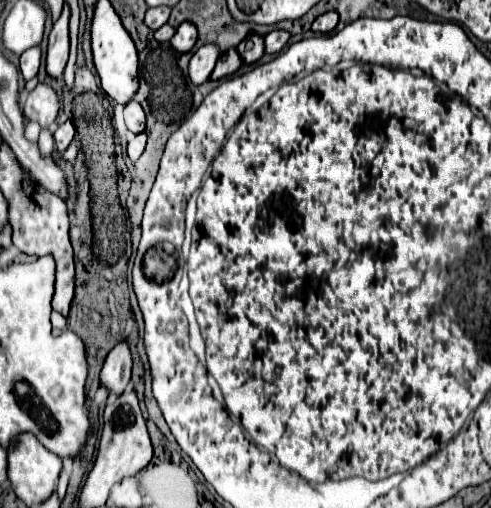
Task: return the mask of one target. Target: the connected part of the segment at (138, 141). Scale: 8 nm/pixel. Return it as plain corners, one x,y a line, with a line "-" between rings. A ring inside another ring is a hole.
144,132
132,136
132,138
128,140
128,144
126,144
126,154
128,154
128,158
130,158
132,162
136,162
136,160
142,156
144,146
146,146
146,134
144,134

